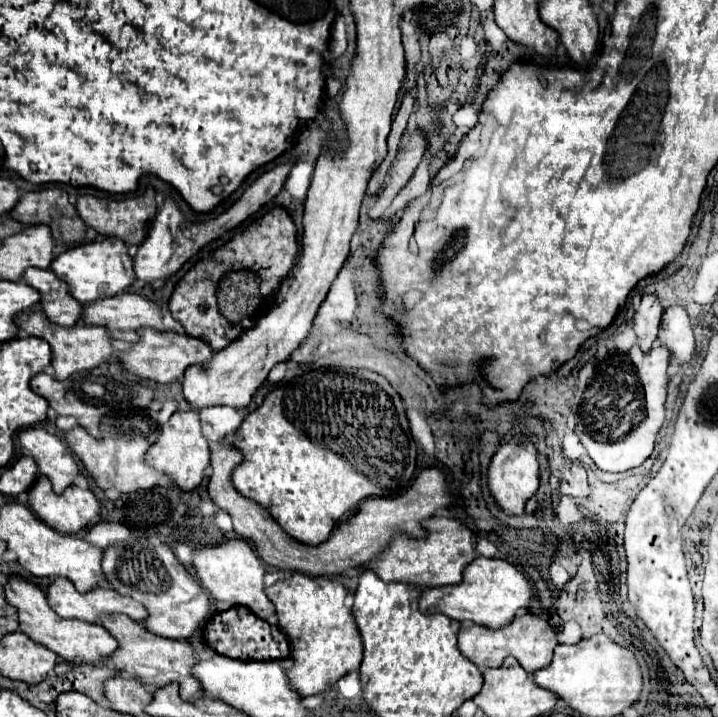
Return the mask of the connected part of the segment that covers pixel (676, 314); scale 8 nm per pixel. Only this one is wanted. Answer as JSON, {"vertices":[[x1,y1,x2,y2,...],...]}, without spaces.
{"vertices":[[670,306,664,310,658,340,674,354,680,362,688,362,694,356,694,332,692,320,684,306]]}

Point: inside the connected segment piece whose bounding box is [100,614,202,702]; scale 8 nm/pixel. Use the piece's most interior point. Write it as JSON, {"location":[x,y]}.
{"location":[155,660]}

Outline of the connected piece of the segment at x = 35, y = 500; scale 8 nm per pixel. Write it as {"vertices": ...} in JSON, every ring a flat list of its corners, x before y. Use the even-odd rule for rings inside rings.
{"vertices":[[40,476,36,484,30,488,28,496,30,496,32,510,38,514,38,518,42,518,48,526,54,526,54,530,62,534,70,534,70,536,80,534,100,520,100,502,94,496,94,492,88,488,70,486,64,490,64,494,56,494,50,486,50,480,46,476]]}

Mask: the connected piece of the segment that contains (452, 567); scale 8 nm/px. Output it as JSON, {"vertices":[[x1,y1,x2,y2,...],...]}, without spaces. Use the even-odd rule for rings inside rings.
{"vertices":[[428,518,422,522,428,530,426,538,406,538,398,536,394,542,382,552,382,558,366,564,364,568,372,568,384,582,412,582,418,586,446,586,462,582,464,568,476,558,476,534,466,528,466,524,452,518]]}

